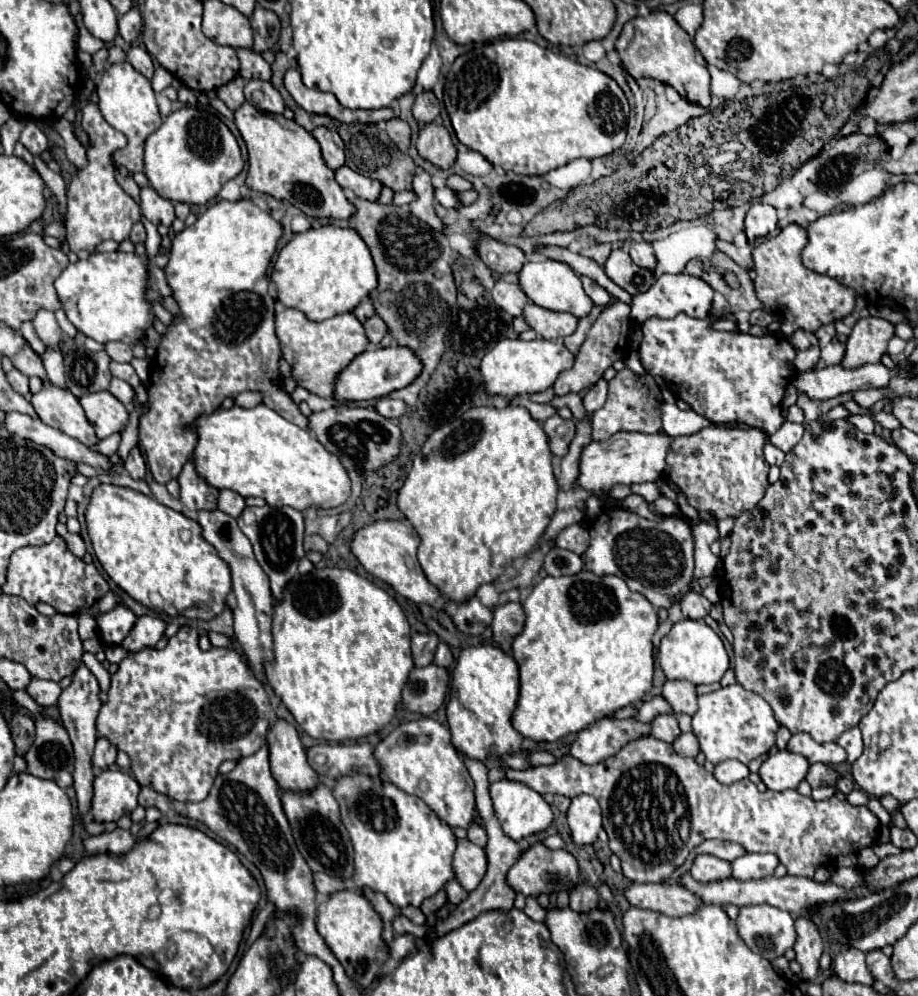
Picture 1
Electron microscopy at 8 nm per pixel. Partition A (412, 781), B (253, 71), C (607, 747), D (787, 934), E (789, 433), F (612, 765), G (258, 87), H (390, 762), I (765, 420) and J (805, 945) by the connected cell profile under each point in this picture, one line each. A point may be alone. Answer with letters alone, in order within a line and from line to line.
A H
B
C
D
E
F
G
I
J

